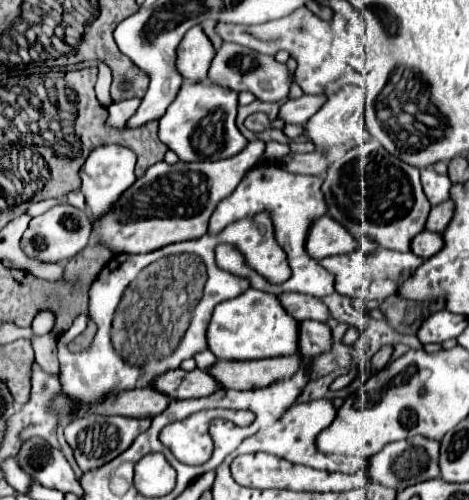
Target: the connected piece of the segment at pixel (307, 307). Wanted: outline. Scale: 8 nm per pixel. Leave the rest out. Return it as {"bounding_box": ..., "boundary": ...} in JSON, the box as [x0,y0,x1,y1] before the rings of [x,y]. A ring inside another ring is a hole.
{"bounding_box":[278,292,328,322],"boundary":[[[286,292],[278,296],[282,308],[294,318],[294,320],[318,320],[328,322],[328,308],[322,304],[322,300],[298,292]]]}

